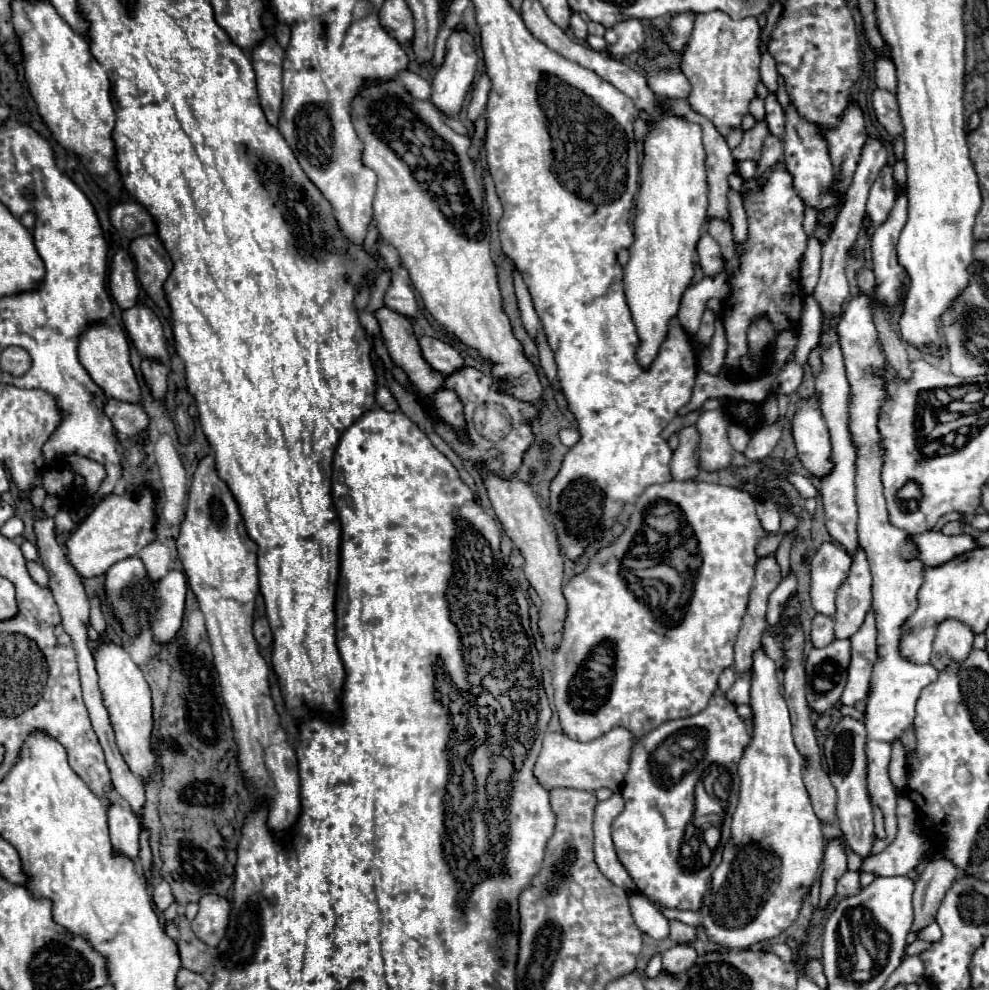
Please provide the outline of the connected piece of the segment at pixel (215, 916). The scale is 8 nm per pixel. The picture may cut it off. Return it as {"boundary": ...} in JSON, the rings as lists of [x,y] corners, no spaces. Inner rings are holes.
{"boundary":[[[203,895],[199,899],[199,913],[193,919],[193,933],[209,947],[217,947],[227,933],[231,905],[225,897]]]}

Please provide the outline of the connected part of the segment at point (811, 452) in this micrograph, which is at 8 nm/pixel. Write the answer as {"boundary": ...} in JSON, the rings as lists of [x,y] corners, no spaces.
{"boundary":[[[815,399],[797,405],[793,437],[803,467],[817,479],[827,477],[831,473],[831,437]]]}

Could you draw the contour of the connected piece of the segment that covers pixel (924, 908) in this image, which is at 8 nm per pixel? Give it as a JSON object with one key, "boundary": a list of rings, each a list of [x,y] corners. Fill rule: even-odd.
{"boundary":[[[945,857],[929,861],[923,875],[915,883],[915,893],[913,893],[915,921],[907,937],[907,943],[915,941],[917,931],[935,919],[939,903],[943,901],[947,889],[957,877],[959,877],[959,869],[955,869],[955,865],[951,865],[951,861],[947,861]]]}

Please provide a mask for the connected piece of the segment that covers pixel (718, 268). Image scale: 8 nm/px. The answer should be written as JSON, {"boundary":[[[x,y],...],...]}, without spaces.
{"boundary":[[[707,233],[701,235],[701,239],[697,243],[697,253],[699,253],[699,265],[707,277],[713,277],[713,275],[719,275],[725,271],[721,249],[711,235],[707,235]]]}

